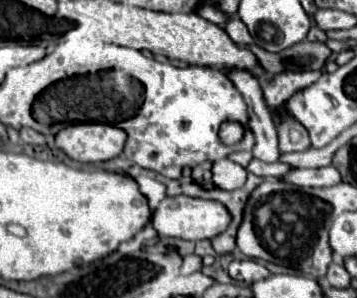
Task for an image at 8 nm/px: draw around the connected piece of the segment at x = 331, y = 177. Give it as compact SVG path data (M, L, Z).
M333 166L315 168L315 170L291 168L285 174L285 180L295 184L295 186L335 186L341 182L341 176Z

